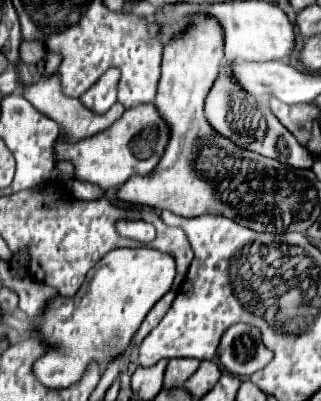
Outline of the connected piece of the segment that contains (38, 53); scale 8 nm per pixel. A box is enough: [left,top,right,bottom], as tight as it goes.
[20,41,46,63]

